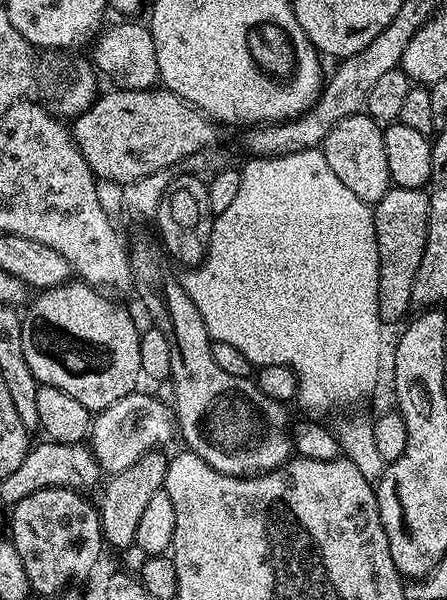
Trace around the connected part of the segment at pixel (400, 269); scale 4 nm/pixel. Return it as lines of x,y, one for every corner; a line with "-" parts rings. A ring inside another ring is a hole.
392,186
391,190
381,197
381,201
374,204
375,236
377,237
377,253
379,254
379,288
377,289
377,309
379,321
384,325
404,322
403,314
412,310
413,277
417,277
417,269
421,265
421,257
425,253
427,240
427,222
429,221
429,194
424,188
405,189

